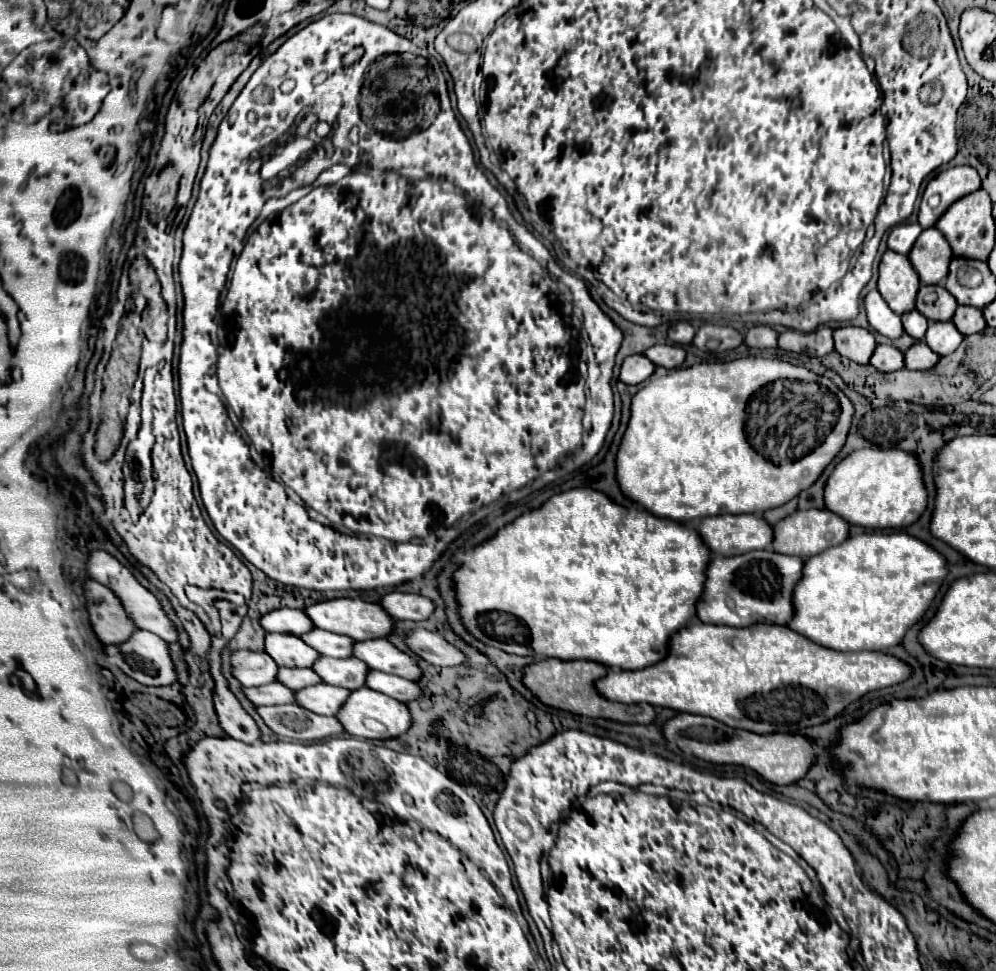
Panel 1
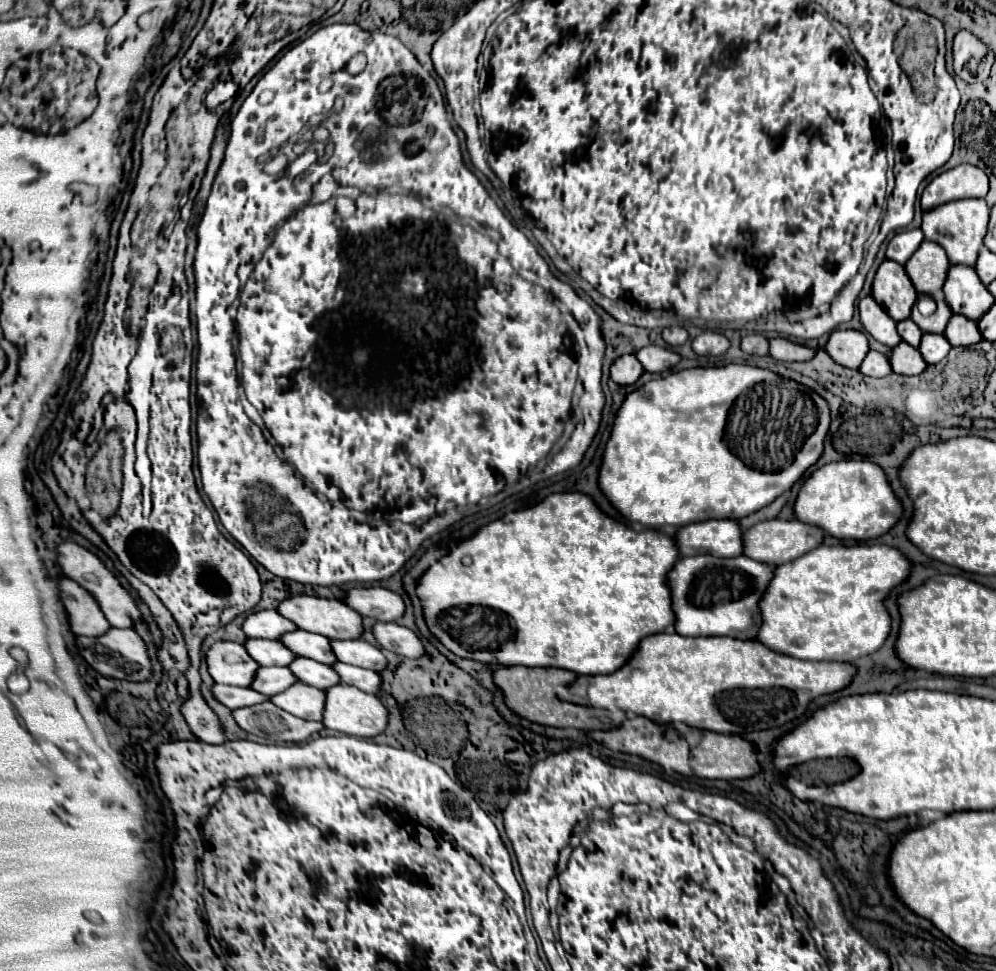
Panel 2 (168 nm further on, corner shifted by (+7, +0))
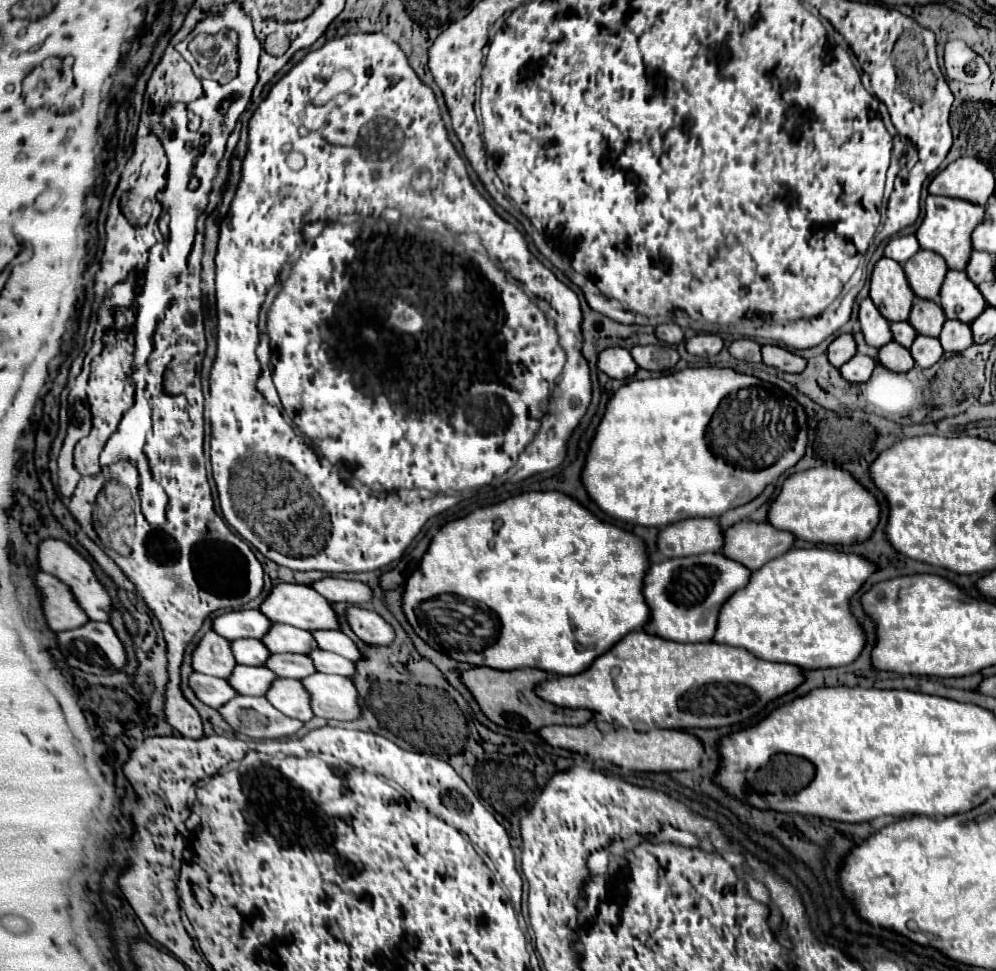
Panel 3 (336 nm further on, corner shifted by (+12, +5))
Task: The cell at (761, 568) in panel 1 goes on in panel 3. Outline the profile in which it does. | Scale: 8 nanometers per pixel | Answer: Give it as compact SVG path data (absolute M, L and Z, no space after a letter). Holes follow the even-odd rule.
M701 553L681 559L665 559L649 567L645 577L645 601L651 609L651 623L645 631L673 641L711 641L721 605L749 583L751 571L733 563L723 553Z

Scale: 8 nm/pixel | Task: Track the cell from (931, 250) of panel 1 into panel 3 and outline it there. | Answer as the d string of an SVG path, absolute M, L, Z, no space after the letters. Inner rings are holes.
M919 249L905 265L903 271L907 275L909 287L917 297L923 299L937 299L947 265L945 259L933 251Z

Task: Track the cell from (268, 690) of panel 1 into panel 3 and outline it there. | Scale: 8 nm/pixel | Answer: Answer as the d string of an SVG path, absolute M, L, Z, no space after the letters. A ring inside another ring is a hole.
M193 673L189 677L189 687L197 693L197 697L213 707L219 709L221 705L225 705L227 701L231 701L233 697L237 697L239 693L229 685L227 679L219 679L219 677L211 677L211 675L203 675L203 673Z

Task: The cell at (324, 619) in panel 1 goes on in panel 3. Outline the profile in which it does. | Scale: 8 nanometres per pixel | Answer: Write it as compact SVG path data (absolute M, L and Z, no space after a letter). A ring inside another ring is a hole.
M281 583L269 593L269 597L261 603L259 609L263 611L263 615L267 615L271 619L271 623L287 623L287 625L307 629L307 631L339 629L339 619L337 619L337 613L333 611L331 603L327 599L323 599L313 587L307 587L307 585Z

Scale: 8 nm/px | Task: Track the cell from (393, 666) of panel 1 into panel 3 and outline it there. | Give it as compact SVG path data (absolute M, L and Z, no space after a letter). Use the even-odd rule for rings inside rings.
M315 631L313 637L321 649L343 655L345 659L349 659L353 663L357 663L363 657L359 647L343 631Z

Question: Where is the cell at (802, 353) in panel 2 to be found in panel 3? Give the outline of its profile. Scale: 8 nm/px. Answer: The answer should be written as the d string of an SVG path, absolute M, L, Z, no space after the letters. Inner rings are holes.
M763 345L763 363L777 367L781 371L789 371L789 373L801 373L805 369L805 359L791 353L785 347L779 345Z

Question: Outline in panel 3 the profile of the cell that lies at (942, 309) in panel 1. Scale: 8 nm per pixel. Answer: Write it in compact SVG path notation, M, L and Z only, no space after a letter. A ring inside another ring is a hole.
M915 299L909 315L909 323L913 323L913 327L917 327L921 335L939 337L941 327L945 323L945 313L937 303L929 299Z

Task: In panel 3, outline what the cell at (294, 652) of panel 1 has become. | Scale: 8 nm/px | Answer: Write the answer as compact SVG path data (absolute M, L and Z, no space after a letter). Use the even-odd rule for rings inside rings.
M237 639L231 643L231 649L237 663L243 665L265 665L265 661L271 657L261 639Z

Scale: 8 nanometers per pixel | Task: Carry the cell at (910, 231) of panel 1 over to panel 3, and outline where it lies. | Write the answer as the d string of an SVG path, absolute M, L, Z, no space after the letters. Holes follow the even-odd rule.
M897 235L887 243L885 257L889 257L889 259L903 265L917 251L919 251L919 241L915 239L915 235Z

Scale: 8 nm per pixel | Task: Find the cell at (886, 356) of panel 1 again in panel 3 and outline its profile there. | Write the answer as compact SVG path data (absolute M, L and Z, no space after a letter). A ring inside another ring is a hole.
M853 355L853 359L849 359L843 367L841 367L841 375L845 375L845 379L853 381L853 383L861 383L865 379L871 377L873 369L877 367L877 359L869 357L869 355Z

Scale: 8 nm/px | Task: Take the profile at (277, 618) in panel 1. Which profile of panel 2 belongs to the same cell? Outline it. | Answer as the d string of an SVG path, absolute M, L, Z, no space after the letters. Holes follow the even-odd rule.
M276 610L254 612L242 624L242 632L248 638L278 640L280 636L262 636L262 634L286 634L286 632L292 632L292 630L296 630L296 626L290 620L286 620L284 616L280 616Z

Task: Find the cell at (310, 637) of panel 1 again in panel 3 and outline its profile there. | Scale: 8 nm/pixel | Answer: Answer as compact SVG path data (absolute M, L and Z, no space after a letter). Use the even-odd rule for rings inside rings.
M273 625L267 635L261 639L265 647L271 653L305 653L309 655L311 651L319 649L313 635L309 631L289 627L289 625Z

